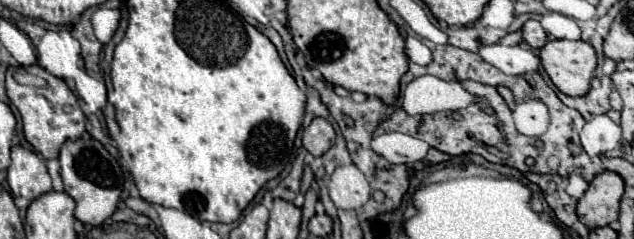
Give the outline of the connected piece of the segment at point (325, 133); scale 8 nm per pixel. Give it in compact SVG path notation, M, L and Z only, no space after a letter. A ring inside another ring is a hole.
M314 117L312 123L310 123L310 127L306 127L302 131L304 149L308 153L312 153L314 157L326 153L334 145L334 139L336 139L334 127L324 117Z

